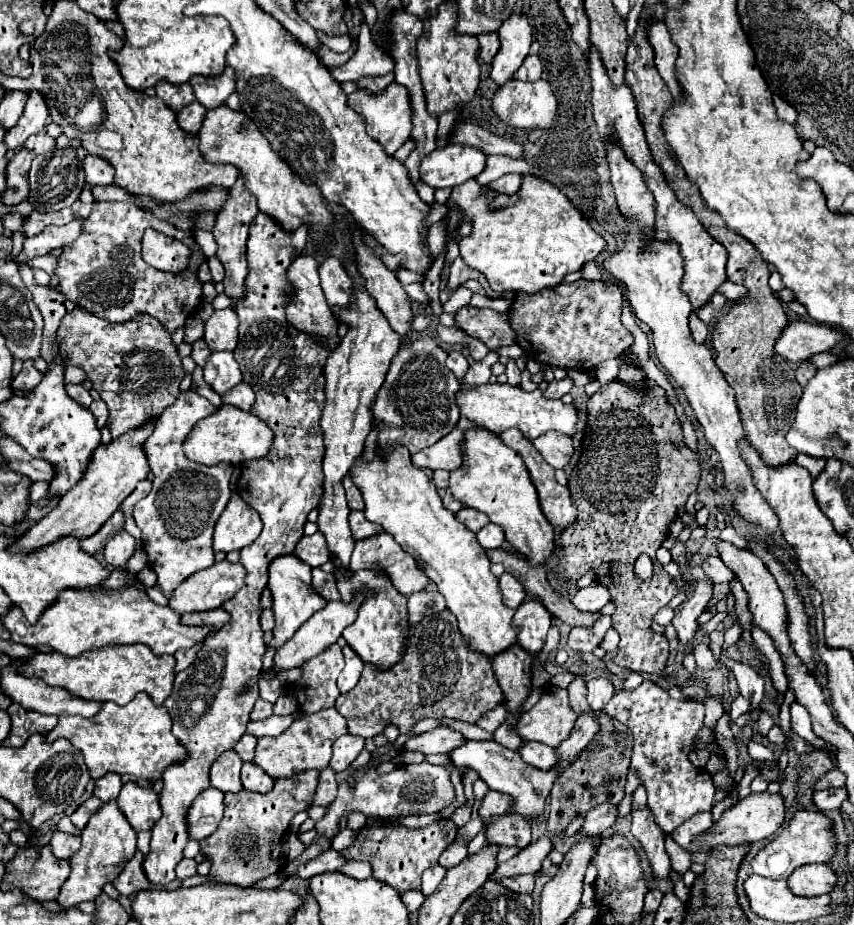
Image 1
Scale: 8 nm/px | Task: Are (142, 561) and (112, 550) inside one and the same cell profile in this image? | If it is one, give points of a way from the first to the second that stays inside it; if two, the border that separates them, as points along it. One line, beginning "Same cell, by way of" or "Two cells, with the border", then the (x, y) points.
Two cells, with the border (126, 568), (128, 561), (133, 557), (133, 554), (135, 553), (135, 548), (139, 544)

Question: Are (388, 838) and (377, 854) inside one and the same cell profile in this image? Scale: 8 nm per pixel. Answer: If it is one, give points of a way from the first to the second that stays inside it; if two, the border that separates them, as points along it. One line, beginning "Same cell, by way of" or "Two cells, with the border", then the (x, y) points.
Same cell, by way of (379, 854)

